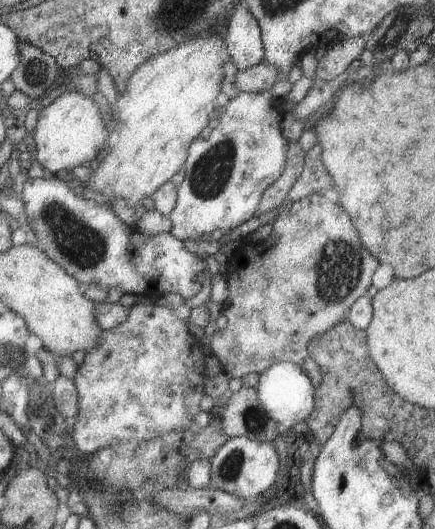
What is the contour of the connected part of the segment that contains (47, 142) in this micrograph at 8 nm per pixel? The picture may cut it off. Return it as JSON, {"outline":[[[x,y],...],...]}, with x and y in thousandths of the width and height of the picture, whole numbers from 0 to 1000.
{"outline":[[[152,172],[131,183],[122,195],[90,210],[87,233],[78,259],[85,280],[85,302],[99,318],[113,319],[126,331],[136,323],[168,319],[193,308],[223,301],[228,289],[237,289],[255,250],[241,236],[241,225],[232,216],[214,181],[205,183],[184,172]]]}

